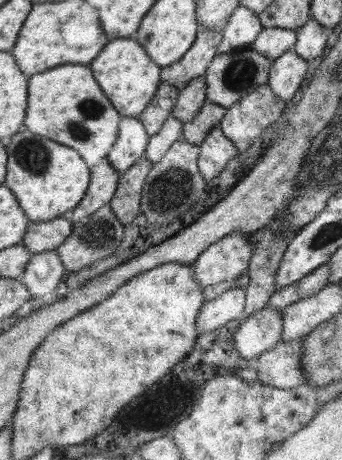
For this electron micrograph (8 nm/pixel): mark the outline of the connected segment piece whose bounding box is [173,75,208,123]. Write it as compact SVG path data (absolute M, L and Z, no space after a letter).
M204 75L192 79L187 88L181 90L179 102L173 112L178 119L185 123L192 122L192 119L202 110L207 101L207 80Z

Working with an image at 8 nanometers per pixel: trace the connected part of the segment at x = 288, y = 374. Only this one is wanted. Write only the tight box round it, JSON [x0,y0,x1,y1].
[253,338,308,389]

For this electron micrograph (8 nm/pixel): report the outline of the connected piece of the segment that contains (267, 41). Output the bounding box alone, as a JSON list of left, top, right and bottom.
[250,28,297,60]

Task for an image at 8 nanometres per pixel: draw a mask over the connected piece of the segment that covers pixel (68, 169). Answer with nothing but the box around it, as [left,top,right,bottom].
[6,130,93,221]

